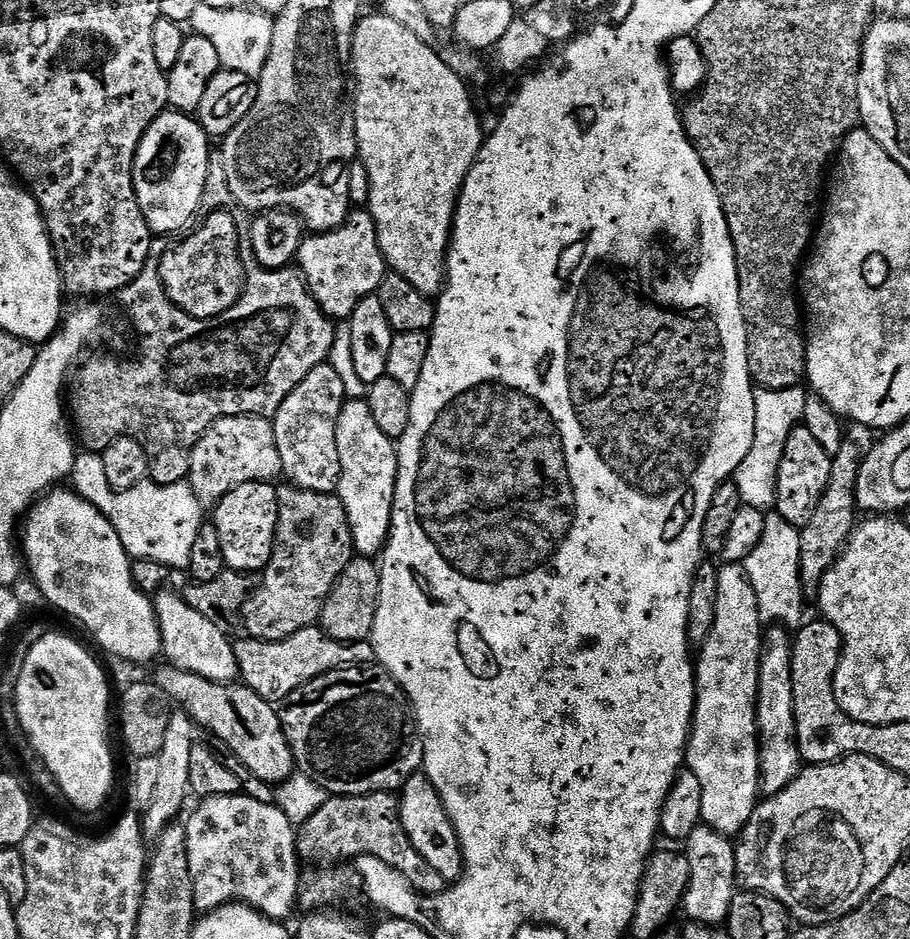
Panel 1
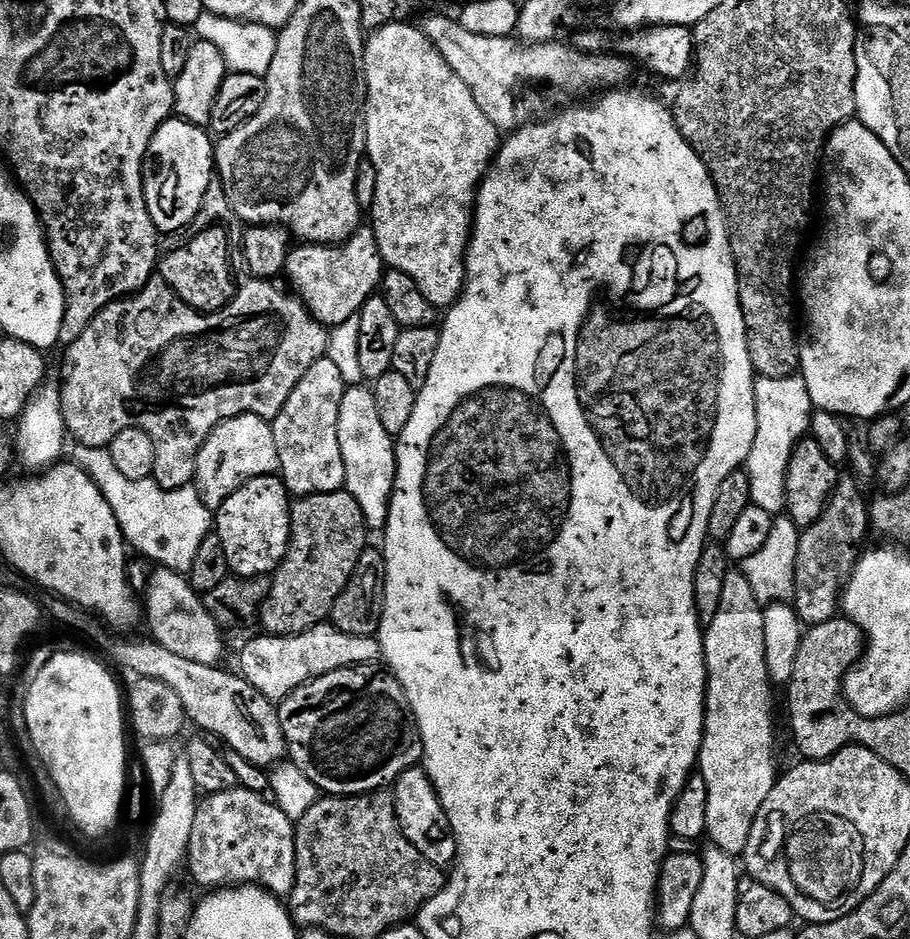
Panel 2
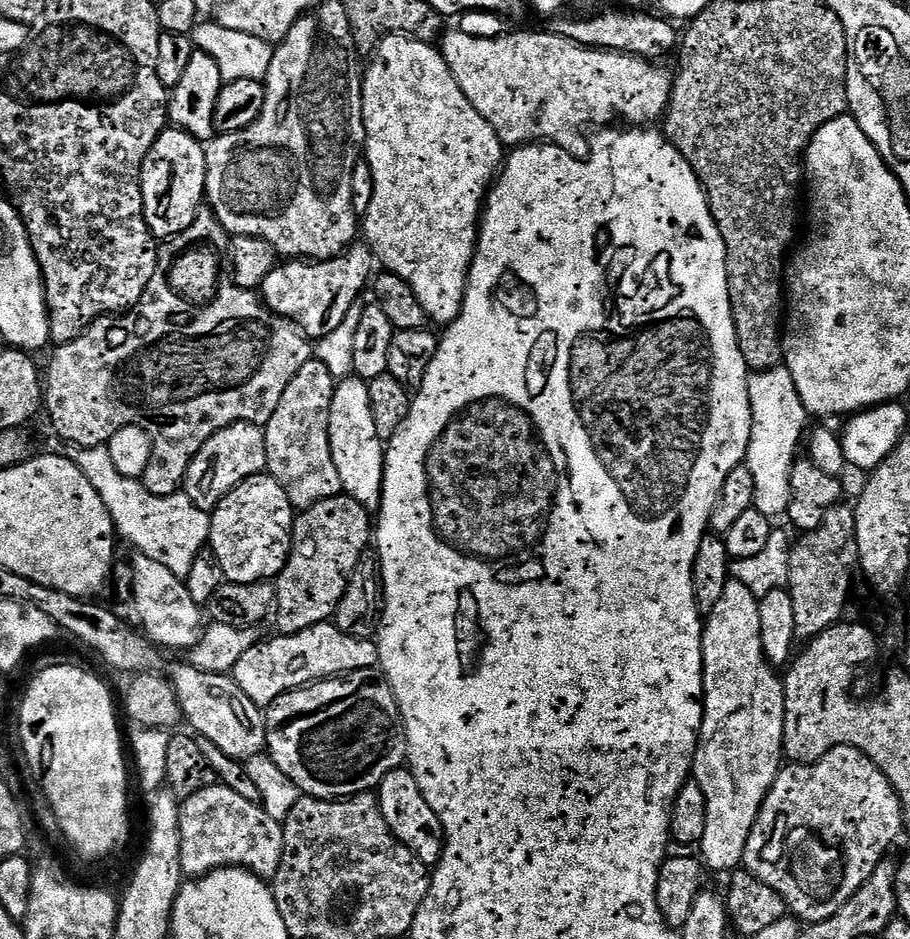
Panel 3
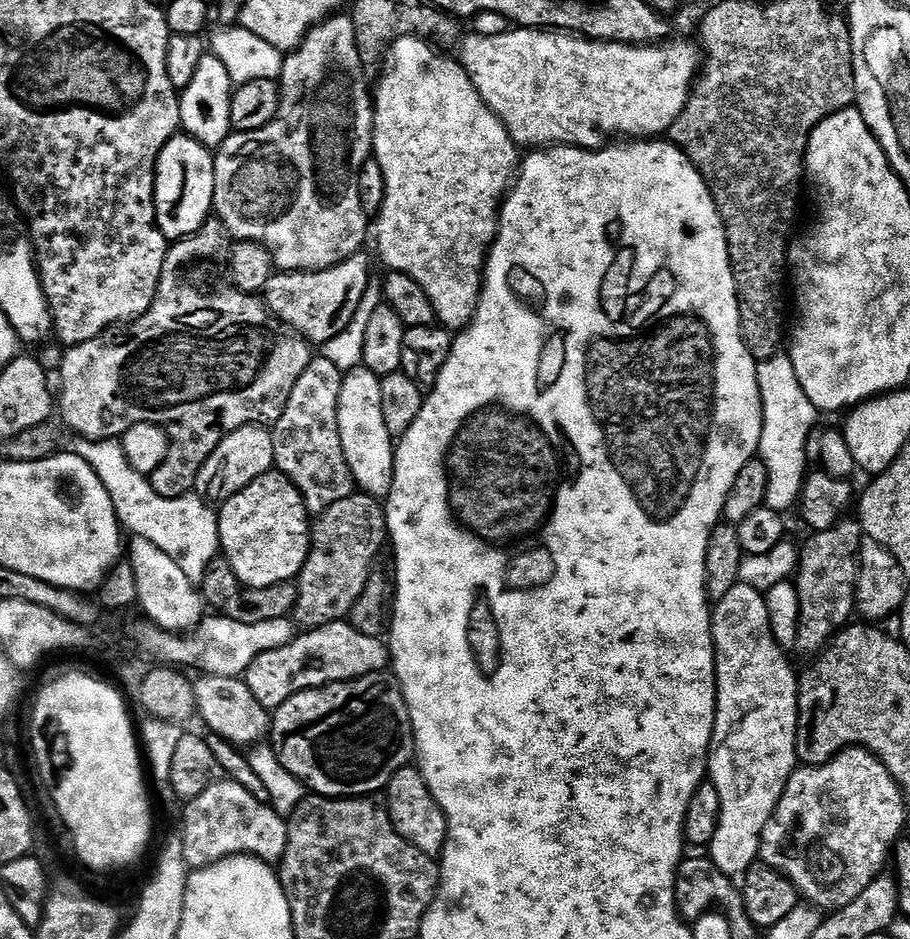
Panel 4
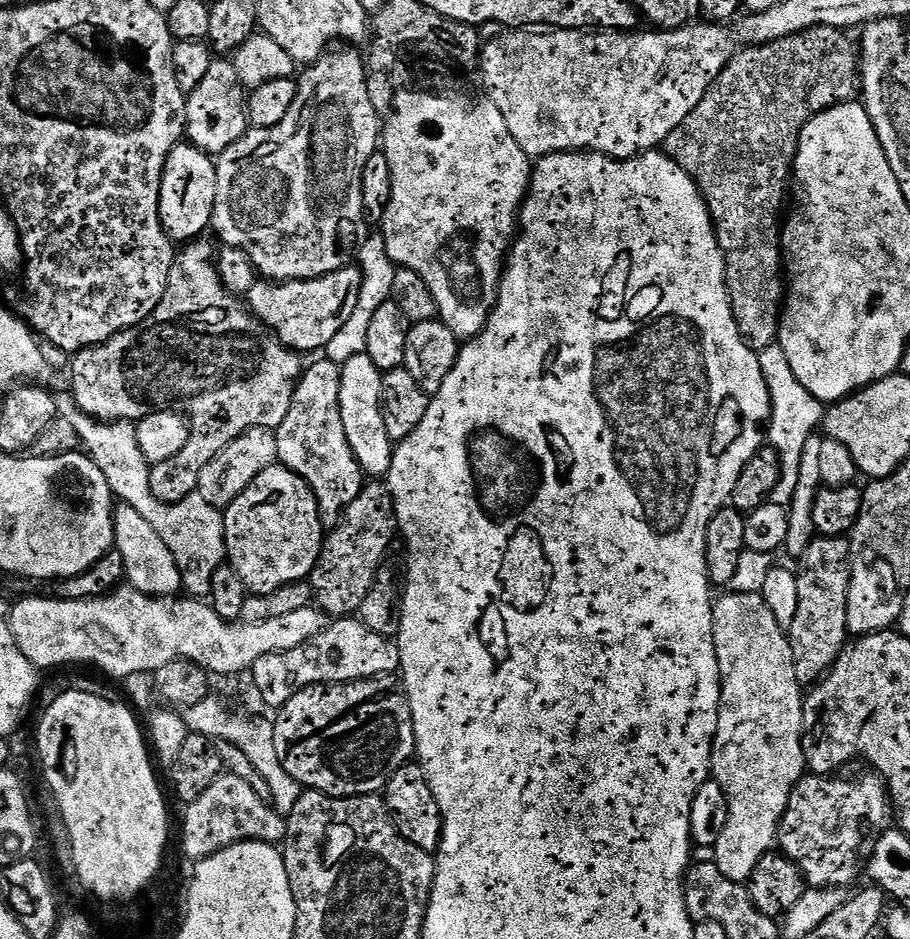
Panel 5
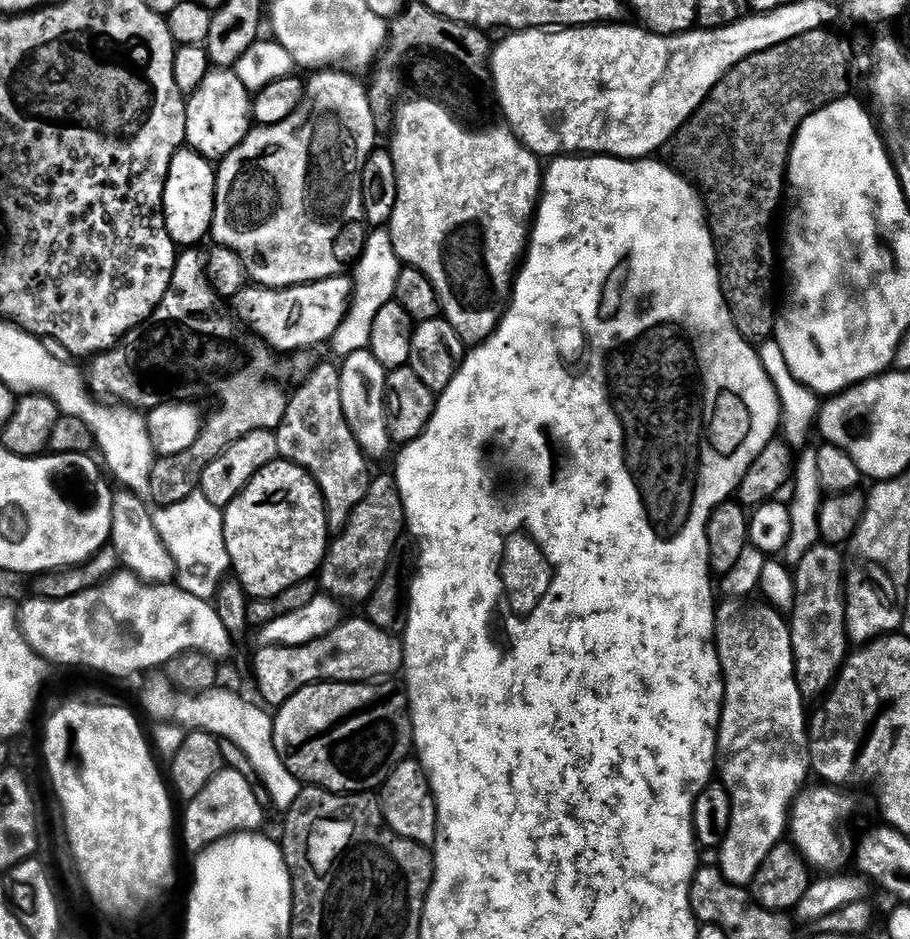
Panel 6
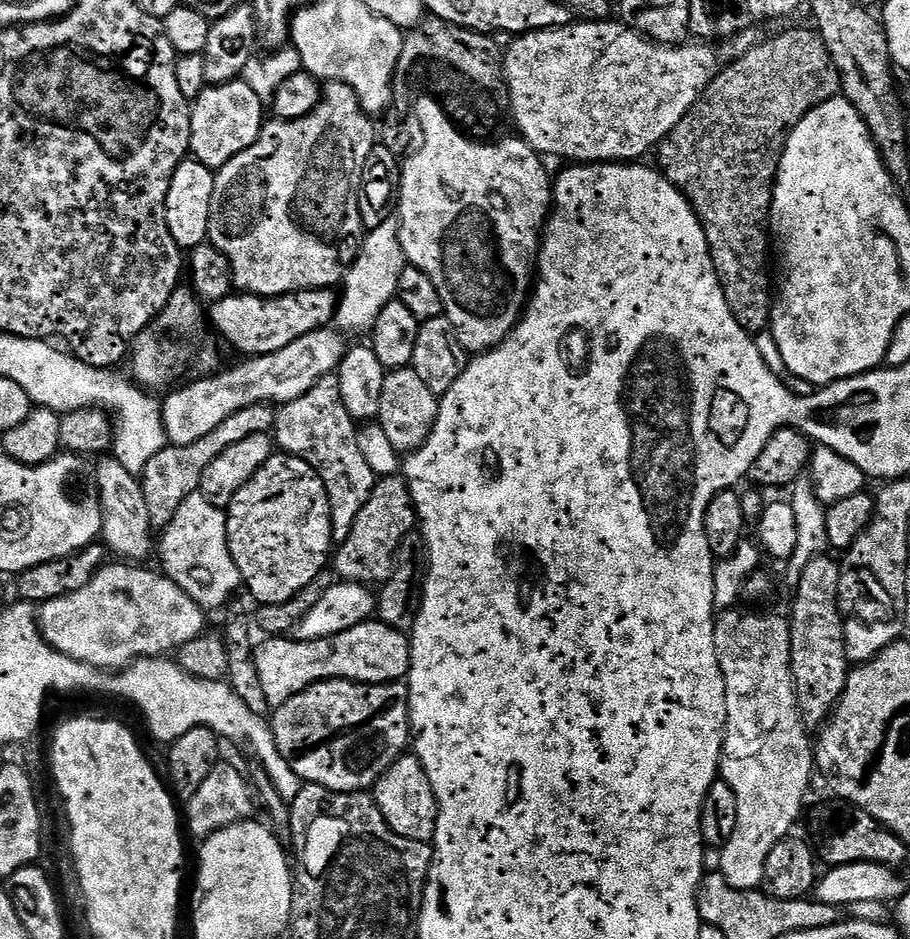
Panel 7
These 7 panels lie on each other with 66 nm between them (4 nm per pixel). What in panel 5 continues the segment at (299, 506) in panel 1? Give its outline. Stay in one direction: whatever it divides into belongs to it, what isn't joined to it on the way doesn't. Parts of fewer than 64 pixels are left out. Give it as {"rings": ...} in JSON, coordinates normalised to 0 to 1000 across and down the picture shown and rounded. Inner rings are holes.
{"rings":[[[401,514],[393,530],[389,530],[389,535],[385,535],[385,539],[380,539],[376,552],[357,570],[356,580],[349,590],[349,599],[341,614],[346,646],[365,658],[382,658],[395,653],[398,637],[402,637],[402,633],[407,633],[407,624],[415,611],[418,602],[423,600],[425,592],[422,591],[425,590],[431,574],[436,574],[436,571],[435,540],[431,534],[431,526],[426,523],[425,514]]]}

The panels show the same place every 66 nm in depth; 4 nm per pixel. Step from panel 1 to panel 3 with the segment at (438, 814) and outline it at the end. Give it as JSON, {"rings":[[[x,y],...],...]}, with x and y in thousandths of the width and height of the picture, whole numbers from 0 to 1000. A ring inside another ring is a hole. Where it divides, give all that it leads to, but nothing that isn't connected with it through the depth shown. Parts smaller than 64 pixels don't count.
{"rings":[[[447,817],[434,818],[415,840],[418,862],[432,888],[442,896],[457,913],[471,922],[484,919],[488,908],[488,881],[468,846],[459,835],[459,829]]]}

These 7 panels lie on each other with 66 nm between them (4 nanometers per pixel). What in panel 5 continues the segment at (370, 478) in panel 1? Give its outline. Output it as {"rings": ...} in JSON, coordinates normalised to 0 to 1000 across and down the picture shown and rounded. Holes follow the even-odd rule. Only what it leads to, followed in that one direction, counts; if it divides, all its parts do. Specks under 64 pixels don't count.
{"rings":[[[399,377],[379,386],[374,393],[374,401],[376,454],[380,454],[380,468],[385,471],[385,479],[389,479],[389,488],[393,488],[393,496],[401,508],[425,508],[431,495],[433,470],[424,462],[422,438],[418,435],[421,399],[418,393],[411,390],[411,386],[407,386],[407,381]]]}

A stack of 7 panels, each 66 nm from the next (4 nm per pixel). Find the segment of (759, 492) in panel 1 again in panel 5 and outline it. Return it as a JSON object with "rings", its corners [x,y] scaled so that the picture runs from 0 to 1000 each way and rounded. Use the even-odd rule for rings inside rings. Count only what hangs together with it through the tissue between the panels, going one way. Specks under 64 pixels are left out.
{"rings":[[[856,365],[838,371],[834,376],[837,403],[844,412],[848,442],[842,453],[842,469],[857,489],[857,512],[851,518],[847,536],[865,541],[873,530],[873,521],[877,518],[877,501],[881,496],[881,479],[886,479],[886,471],[902,455],[908,438],[907,431],[873,403],[873,394],[868,394],[868,386],[859,377]]]}

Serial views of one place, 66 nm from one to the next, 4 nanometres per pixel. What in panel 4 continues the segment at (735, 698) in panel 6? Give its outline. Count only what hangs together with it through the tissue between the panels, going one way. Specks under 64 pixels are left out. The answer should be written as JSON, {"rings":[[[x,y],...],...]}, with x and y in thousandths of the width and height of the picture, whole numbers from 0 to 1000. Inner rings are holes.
{"rings":[[[812,620],[802,633],[786,640],[782,647],[782,686],[787,690],[787,768],[782,794],[778,798],[777,825],[789,841],[791,874],[780,900],[780,915],[800,934],[813,935],[832,919],[835,890],[864,841],[864,833],[877,817],[877,716],[866,704],[867,695],[851,679],[840,632]]]}

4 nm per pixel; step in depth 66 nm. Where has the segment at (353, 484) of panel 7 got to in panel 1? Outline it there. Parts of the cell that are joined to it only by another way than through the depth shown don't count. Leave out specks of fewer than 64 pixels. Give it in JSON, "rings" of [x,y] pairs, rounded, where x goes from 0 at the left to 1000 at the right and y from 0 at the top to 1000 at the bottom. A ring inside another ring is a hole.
{"rings":[[[360,386],[351,388],[321,419],[305,433],[304,441],[299,447],[299,457],[305,471],[305,483],[310,488],[312,497],[311,506],[318,507],[320,514],[326,520],[345,522],[346,524],[368,525],[374,519],[374,489],[371,488],[371,466],[369,465],[369,455],[374,438],[378,436],[380,421],[376,409],[376,404],[371,400]]]}

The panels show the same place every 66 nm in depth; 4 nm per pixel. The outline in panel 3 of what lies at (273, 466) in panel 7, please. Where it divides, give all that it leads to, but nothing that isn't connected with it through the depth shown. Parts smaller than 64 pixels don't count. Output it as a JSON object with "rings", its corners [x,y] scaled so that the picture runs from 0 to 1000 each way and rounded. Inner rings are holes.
{"rings":[[[287,505],[277,507],[266,513],[253,526],[248,526],[237,536],[231,545],[231,588],[237,593],[246,608],[246,617],[252,622],[274,622],[285,618],[302,619],[316,602],[322,590],[323,571],[321,561],[326,561],[327,545],[321,540],[321,531],[316,528],[311,515],[302,506]]]}

